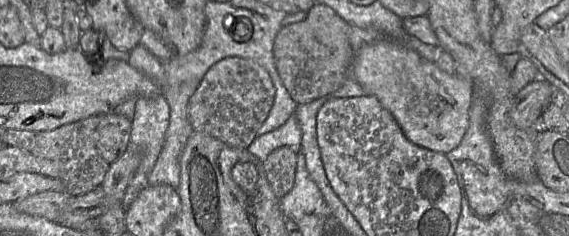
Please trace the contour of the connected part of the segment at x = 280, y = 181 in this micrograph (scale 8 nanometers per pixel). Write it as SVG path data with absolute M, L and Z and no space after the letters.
M288 146L273 150L262 162L265 177L274 194L281 199L294 184L297 154Z

